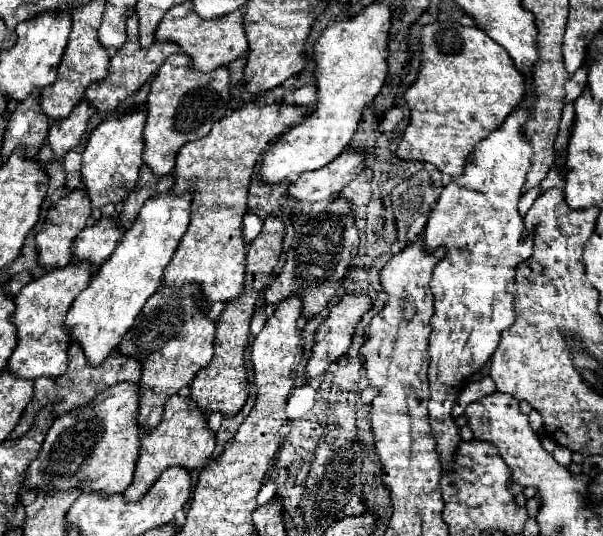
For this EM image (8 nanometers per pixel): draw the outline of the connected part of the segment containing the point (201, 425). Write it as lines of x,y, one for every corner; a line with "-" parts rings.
171,396
165,402
163,418
155,430
151,430
147,436
141,440
141,450
139,450
139,460
135,468
135,478
129,484
129,488
123,492
123,498
127,502
137,502
141,500
147,490
155,484
155,480
173,466
181,466
187,472
201,468
207,464
209,456
215,450
215,434
209,432
207,418
203,418
203,412
195,406
195,402
189,396

